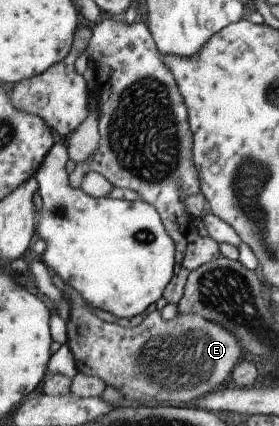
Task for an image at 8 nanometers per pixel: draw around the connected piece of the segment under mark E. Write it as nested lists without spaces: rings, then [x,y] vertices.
[[[63,283],[72,305],[70,317],[66,322],[68,345],[74,354],[78,372],[99,377],[104,384],[115,386],[134,404],[150,404],[154,401],[157,401],[158,405],[169,402],[187,404],[219,388],[240,359],[242,346],[239,339],[216,322],[208,321],[198,314],[177,312],[173,318],[165,320],[159,311],[153,310],[147,314],[144,321],[123,327],[99,319],[86,298],[75,288]]]

